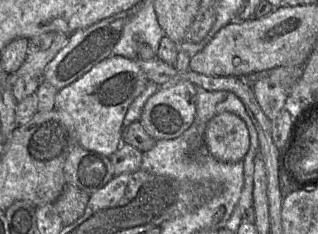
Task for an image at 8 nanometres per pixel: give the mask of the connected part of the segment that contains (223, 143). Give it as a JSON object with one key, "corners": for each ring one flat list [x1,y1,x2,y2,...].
{"corners":[[222,112,208,122,204,141,211,156,225,163,243,161,250,147,246,124,231,112]]}

